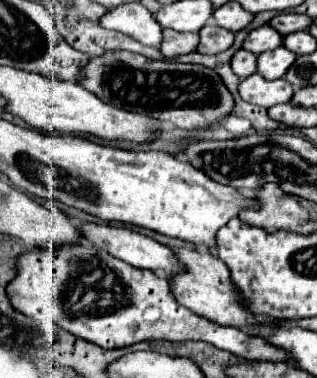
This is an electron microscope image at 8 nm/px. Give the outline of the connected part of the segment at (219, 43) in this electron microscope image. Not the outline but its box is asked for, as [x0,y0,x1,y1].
[196,25,234,53]

